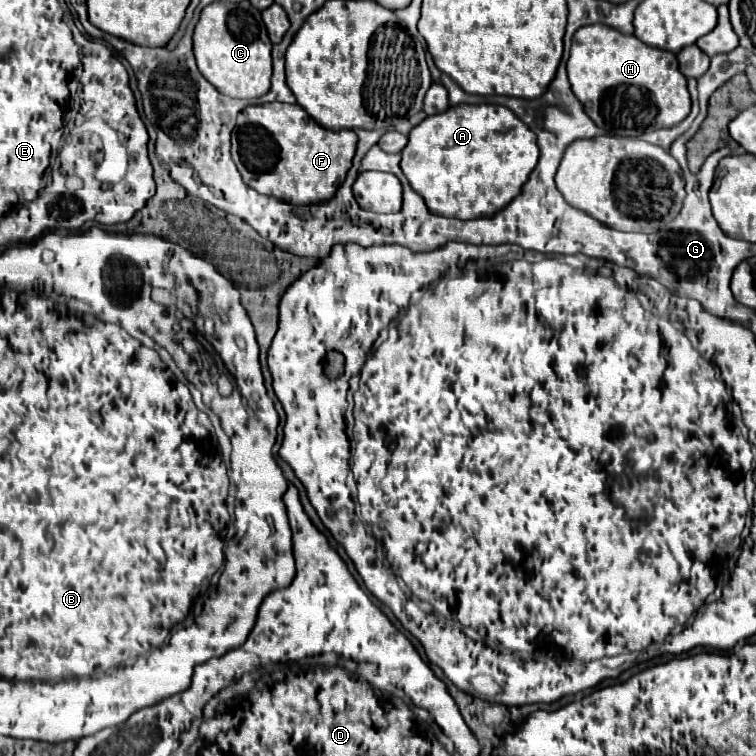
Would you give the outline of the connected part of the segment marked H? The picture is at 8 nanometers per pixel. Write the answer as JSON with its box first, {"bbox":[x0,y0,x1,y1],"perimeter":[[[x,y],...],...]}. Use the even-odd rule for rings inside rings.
{"bbox":[567,25,691,135],"perimeter":[[[585,25],[573,35],[573,47],[567,61],[567,73],[573,93],[583,103],[585,113],[611,135],[631,129],[673,127],[691,111],[687,79],[677,67],[671,51],[657,51],[633,35],[619,33],[605,25]]]}

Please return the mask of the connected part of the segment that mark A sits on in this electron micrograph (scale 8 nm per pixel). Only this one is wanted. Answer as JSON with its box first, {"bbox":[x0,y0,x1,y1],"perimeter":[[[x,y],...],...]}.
{"bbox":[401,105,539,219],"perimeter":[[[453,105],[441,115],[425,117],[409,133],[409,143],[403,149],[401,169],[409,185],[425,199],[429,211],[443,217],[477,219],[491,217],[501,211],[513,197],[519,195],[529,173],[539,159],[535,133],[501,105]]]}

